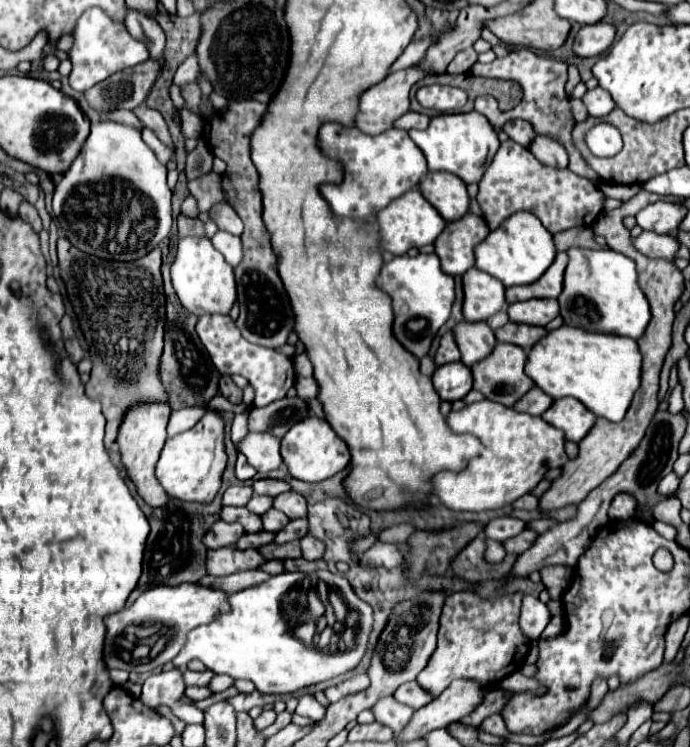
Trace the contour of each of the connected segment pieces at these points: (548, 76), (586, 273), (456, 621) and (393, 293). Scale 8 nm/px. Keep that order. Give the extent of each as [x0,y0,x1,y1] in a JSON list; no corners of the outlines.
[[472,49,574,145],[558,249,652,339],[418,589,530,697],[378,255,456,359]]

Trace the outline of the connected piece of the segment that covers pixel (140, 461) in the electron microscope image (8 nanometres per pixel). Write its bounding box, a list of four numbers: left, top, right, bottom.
[118,401,170,507]

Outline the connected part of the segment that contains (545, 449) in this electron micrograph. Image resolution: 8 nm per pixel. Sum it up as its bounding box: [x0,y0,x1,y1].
[430,399,568,511]

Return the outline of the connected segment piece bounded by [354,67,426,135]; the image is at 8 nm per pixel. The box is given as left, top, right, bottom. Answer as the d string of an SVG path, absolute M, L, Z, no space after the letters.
M408 67L404 71L390 73L384 81L380 81L380 83L372 85L370 89L366 89L360 95L360 101L358 101L358 113L354 117L354 125L366 135L378 135L378 133L390 129L392 123L408 111L408 107L410 107L410 87L418 79L422 79L424 75L426 75L426 71L416 69L416 67Z

